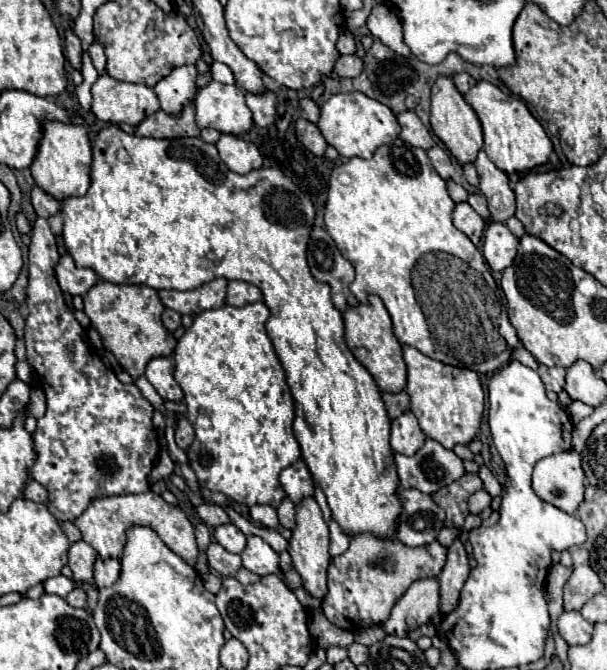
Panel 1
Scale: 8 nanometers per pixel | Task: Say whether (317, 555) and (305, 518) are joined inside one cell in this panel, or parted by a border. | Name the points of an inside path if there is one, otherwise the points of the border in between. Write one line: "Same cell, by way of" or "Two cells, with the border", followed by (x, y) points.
Same cell, by way of (314, 536)

